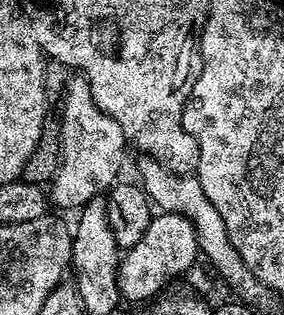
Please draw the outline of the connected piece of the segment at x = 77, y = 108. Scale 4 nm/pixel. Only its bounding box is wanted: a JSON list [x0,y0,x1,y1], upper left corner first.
[50,73,126,209]

